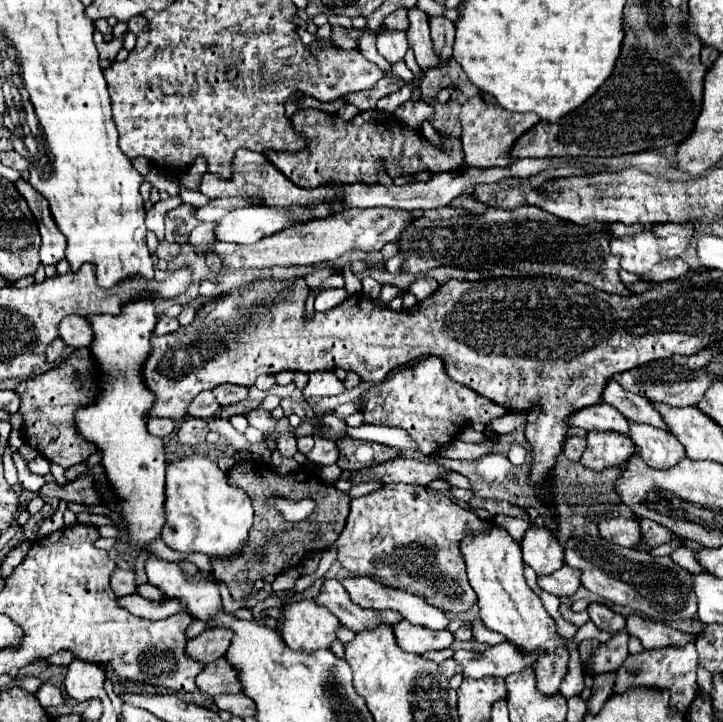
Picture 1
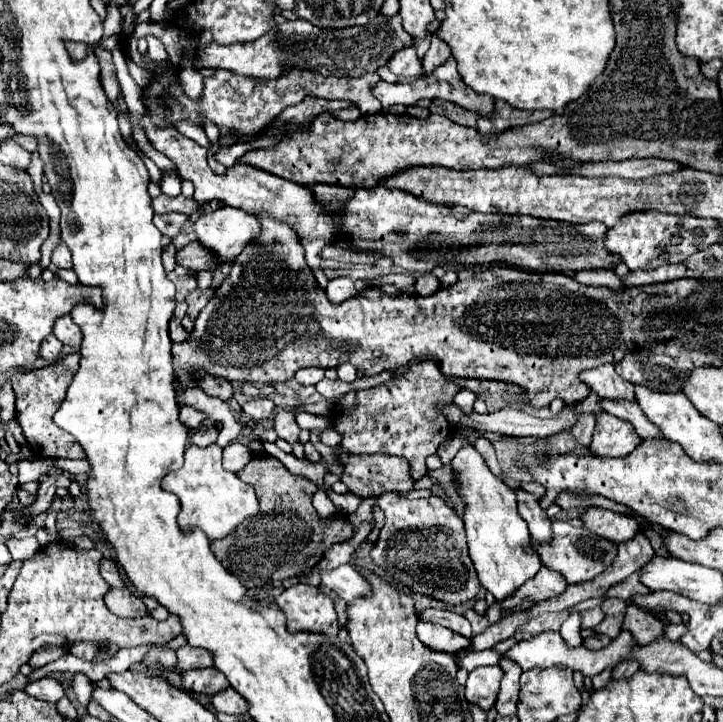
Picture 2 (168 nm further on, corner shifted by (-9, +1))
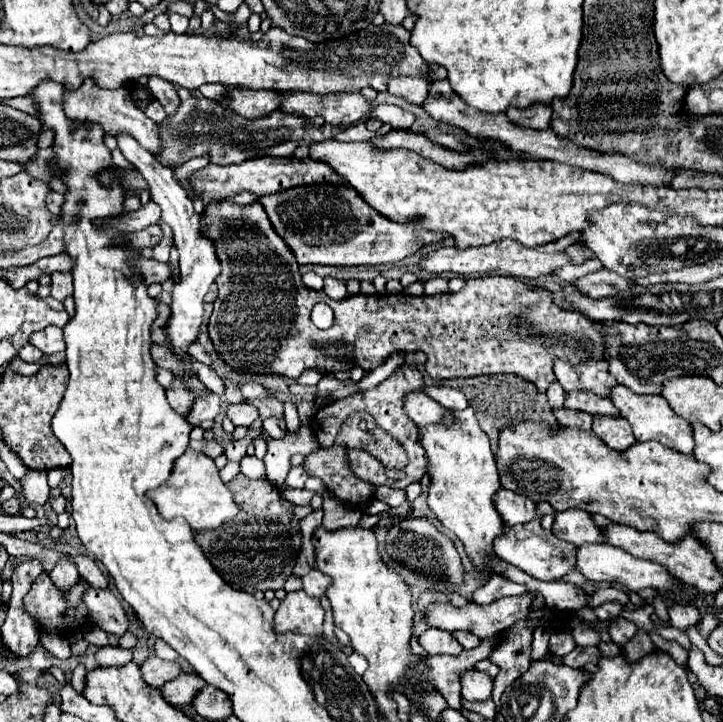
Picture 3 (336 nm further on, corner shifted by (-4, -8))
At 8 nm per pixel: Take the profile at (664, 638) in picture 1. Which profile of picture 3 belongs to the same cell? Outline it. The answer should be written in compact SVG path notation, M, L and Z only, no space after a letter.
M615 618L609 622L607 626L607 632L611 636L611 640L617 644L617 646L623 646L625 642L629 642L629 638L633 638L633 634L637 632L637 626L631 622L631 620L625 620L625 618Z

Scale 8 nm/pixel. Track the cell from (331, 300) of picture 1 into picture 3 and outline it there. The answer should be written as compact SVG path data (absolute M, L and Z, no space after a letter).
M325 278L323 292L325 292L329 298L333 298L333 300L343 300L343 298L347 298L345 284L343 284L341 280L335 280L335 278Z

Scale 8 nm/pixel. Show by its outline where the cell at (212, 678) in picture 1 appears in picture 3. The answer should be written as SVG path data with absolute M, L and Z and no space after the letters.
M179 674L175 680L163 684L159 690L161 690L161 696L171 706L183 706L183 704L191 704L193 694L197 694L197 690L201 690L201 686L205 686L203 678Z

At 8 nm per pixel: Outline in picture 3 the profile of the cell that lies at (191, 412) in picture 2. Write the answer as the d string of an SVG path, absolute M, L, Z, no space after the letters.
M209 392L209 396L205 396L205 398L201 398L201 400L195 402L195 406L193 406L193 410L189 412L189 418L187 418L187 420L189 420L189 424L199 426L199 424L205 422L205 420L217 418L219 412L221 412L221 400L219 400L217 394Z

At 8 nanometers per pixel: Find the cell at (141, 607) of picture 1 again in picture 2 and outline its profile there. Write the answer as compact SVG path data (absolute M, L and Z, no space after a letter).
M110 589L106 593L106 605L118 617L142 617L148 613L142 599L130 589Z

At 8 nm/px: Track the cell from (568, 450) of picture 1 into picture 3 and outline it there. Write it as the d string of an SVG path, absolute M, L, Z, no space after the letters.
M555 408L553 410L557 422L565 428L583 428L591 430L591 414L581 410L569 410L569 408Z

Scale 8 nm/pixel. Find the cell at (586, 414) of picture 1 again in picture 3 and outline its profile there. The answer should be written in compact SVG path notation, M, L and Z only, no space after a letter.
M409 392L409 394L405 394L403 410L417 426L453 422L449 410L443 408L441 404L437 404L433 398L429 398L425 392Z

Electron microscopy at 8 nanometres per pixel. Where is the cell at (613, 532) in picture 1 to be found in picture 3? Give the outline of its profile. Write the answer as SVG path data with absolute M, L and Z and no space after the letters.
M565 510L565 512L555 512L555 522L551 532L575 546L581 546L583 542L605 542L601 530L593 524L591 514L585 510Z

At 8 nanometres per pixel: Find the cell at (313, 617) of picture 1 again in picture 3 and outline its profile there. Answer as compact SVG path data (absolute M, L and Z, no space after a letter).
M303 590L289 592L275 612L275 632L295 632L305 636L323 634L323 606L319 598L309 598Z

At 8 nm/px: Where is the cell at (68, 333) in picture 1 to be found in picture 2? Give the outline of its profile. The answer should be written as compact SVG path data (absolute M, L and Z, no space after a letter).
M70 315L60 317L60 319L54 323L54 335L56 335L64 345L70 345L70 347L74 347L74 349L78 349L78 347L82 345L80 327L70 319Z

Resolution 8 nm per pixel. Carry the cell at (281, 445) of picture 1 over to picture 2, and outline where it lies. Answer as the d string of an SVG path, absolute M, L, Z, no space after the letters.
M280 411L274 415L274 429L278 433L280 439L288 441L290 445L298 443L298 435L300 435L300 427L294 419L294 413L290 411Z

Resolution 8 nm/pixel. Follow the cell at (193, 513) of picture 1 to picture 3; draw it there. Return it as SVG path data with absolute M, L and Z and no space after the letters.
M187 448L183 456L179 456L173 464L171 476L165 484L161 484L157 490L149 490L147 496L155 502L161 516L183 516L191 530L213 530L221 526L221 522L233 518L237 514L237 506L233 502L233 496L229 494L229 488L221 482L217 474L215 462L205 456L203 452L197 452L193 448Z

